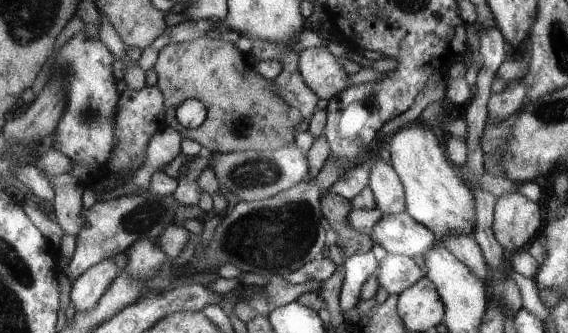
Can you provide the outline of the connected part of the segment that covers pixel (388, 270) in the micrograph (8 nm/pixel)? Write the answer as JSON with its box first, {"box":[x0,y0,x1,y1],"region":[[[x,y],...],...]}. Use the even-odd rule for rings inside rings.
{"box":[375,254,424,297],"region":[[[388,254],[379,261],[375,275],[382,288],[381,297],[392,293],[401,294],[424,277],[414,259],[398,254]]]}

